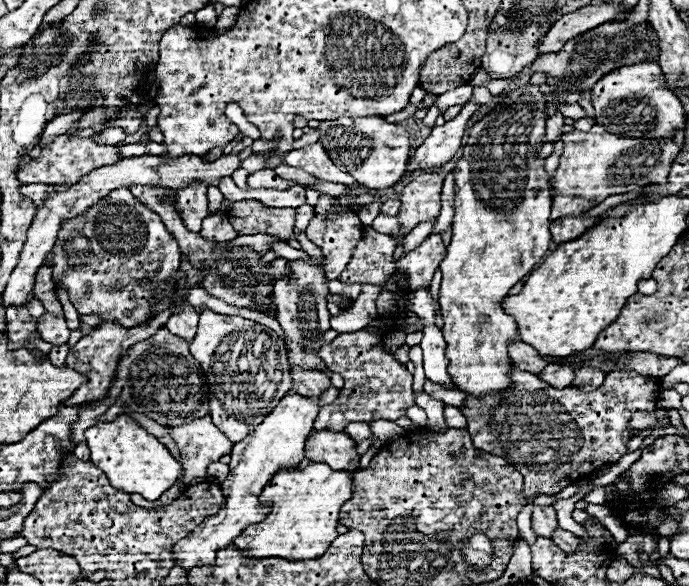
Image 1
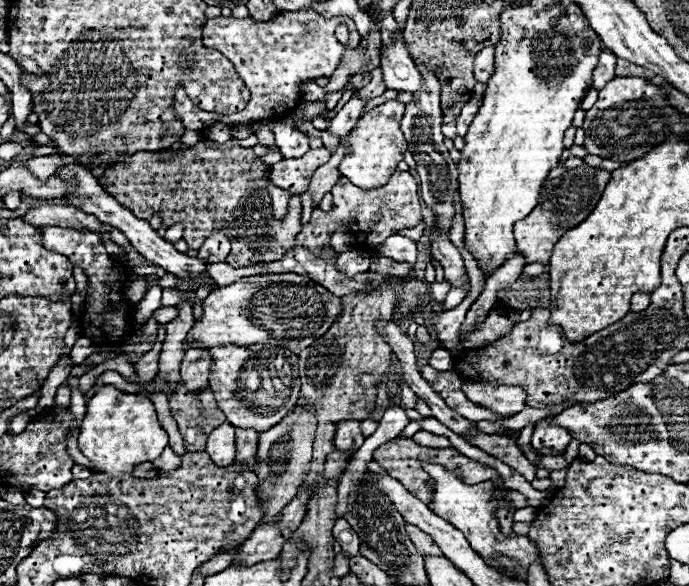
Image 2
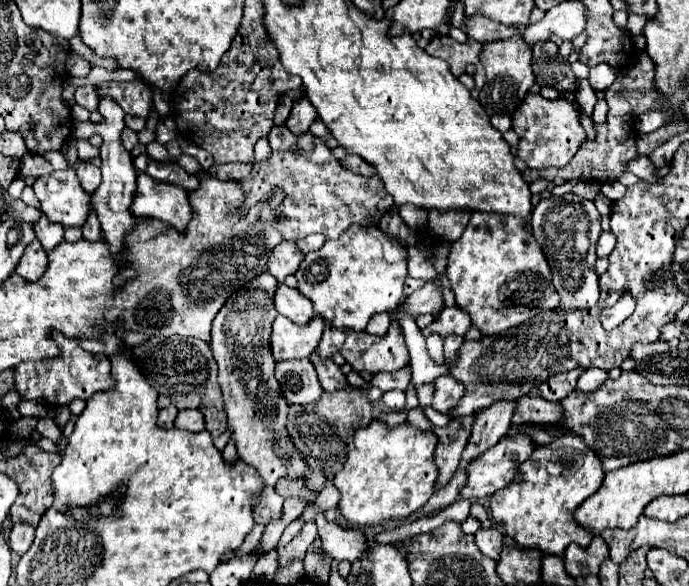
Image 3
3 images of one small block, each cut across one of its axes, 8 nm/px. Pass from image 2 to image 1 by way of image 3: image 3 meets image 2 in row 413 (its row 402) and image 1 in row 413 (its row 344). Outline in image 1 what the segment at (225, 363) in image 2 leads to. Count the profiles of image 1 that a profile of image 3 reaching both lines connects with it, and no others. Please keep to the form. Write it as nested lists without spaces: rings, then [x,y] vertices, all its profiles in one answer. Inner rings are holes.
[[[206,308],[200,312],[198,334],[190,342],[190,352],[206,372],[210,416],[232,442],[246,438],[292,388],[284,342],[274,330],[254,320],[224,316]]]

